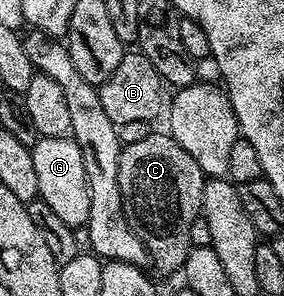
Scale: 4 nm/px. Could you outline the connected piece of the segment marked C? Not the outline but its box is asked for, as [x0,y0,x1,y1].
[118,131,207,273]

